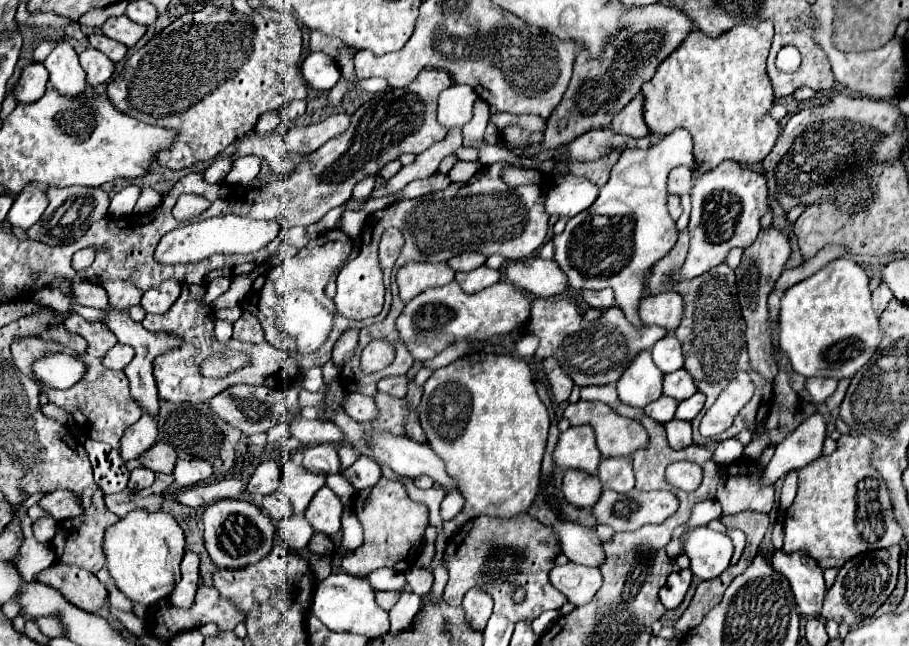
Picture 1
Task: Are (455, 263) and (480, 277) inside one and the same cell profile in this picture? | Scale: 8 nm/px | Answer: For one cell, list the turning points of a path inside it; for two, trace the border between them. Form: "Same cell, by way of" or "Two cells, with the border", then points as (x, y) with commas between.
Two cells, with the border (456, 271), (470, 272), (471, 270), (475, 270), (475, 268), (480, 268), (481, 266), (485, 265)

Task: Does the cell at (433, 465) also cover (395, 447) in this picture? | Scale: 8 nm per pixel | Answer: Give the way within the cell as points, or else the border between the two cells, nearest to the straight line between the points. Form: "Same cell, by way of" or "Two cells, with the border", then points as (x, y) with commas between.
Same cell, by way of (415, 453)

